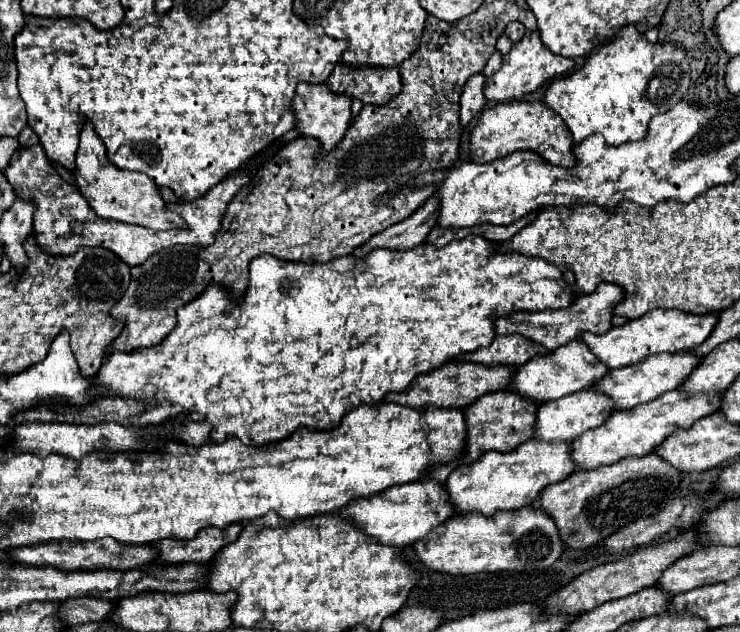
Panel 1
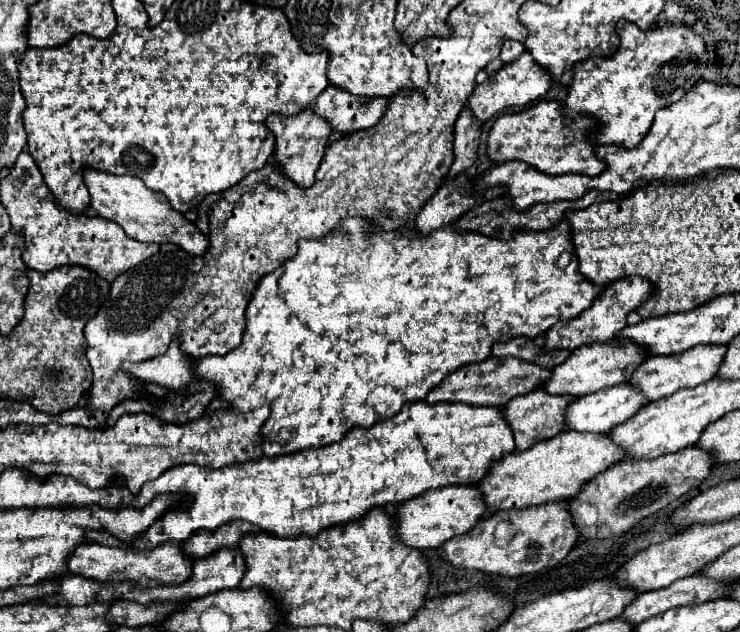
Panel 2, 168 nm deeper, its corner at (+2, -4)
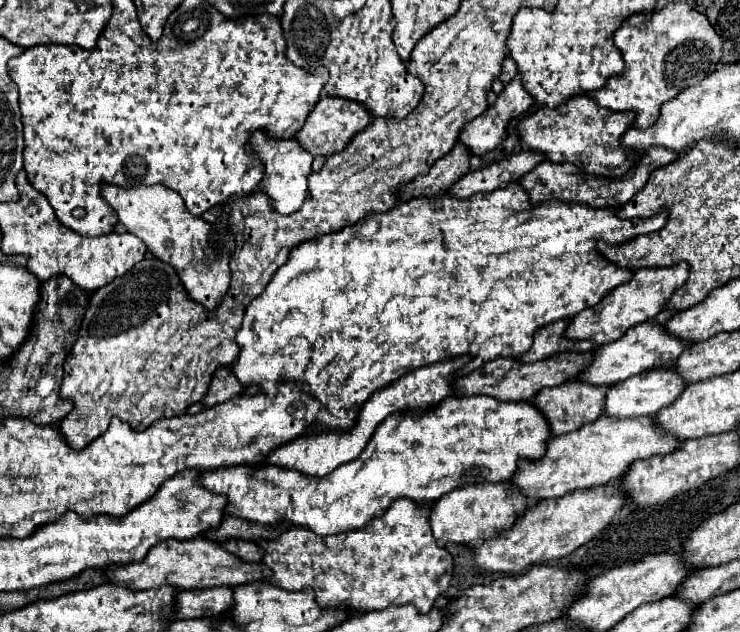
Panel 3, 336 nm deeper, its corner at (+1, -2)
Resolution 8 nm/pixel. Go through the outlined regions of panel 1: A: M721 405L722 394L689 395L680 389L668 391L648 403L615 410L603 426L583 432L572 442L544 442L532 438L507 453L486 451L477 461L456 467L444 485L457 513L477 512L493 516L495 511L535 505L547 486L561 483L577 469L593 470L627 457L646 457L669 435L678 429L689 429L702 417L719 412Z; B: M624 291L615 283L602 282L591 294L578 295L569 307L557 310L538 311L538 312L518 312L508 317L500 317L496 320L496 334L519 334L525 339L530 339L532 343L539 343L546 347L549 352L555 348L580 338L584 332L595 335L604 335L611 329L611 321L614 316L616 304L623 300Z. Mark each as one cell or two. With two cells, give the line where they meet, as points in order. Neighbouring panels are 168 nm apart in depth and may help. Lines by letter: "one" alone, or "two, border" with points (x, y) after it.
A: two, border (572, 442), (571, 451), (568, 456), (577, 468)
B: one

